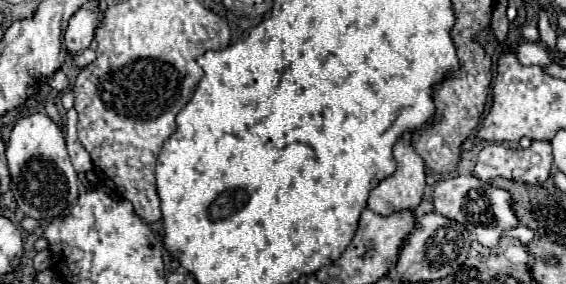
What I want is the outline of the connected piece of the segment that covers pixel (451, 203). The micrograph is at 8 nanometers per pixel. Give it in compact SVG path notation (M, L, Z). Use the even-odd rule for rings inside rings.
M457 175L457 177L441 179L435 185L433 205L435 205L437 213L465 225L471 231L471 237L477 239L485 247L495 247L499 237L507 229L511 229L511 227L515 227L519 223L515 213L511 211L511 195L507 191L503 191L503 189L491 187L489 183L479 181L473 175ZM467 203L469 203L469 209L465 209Z

